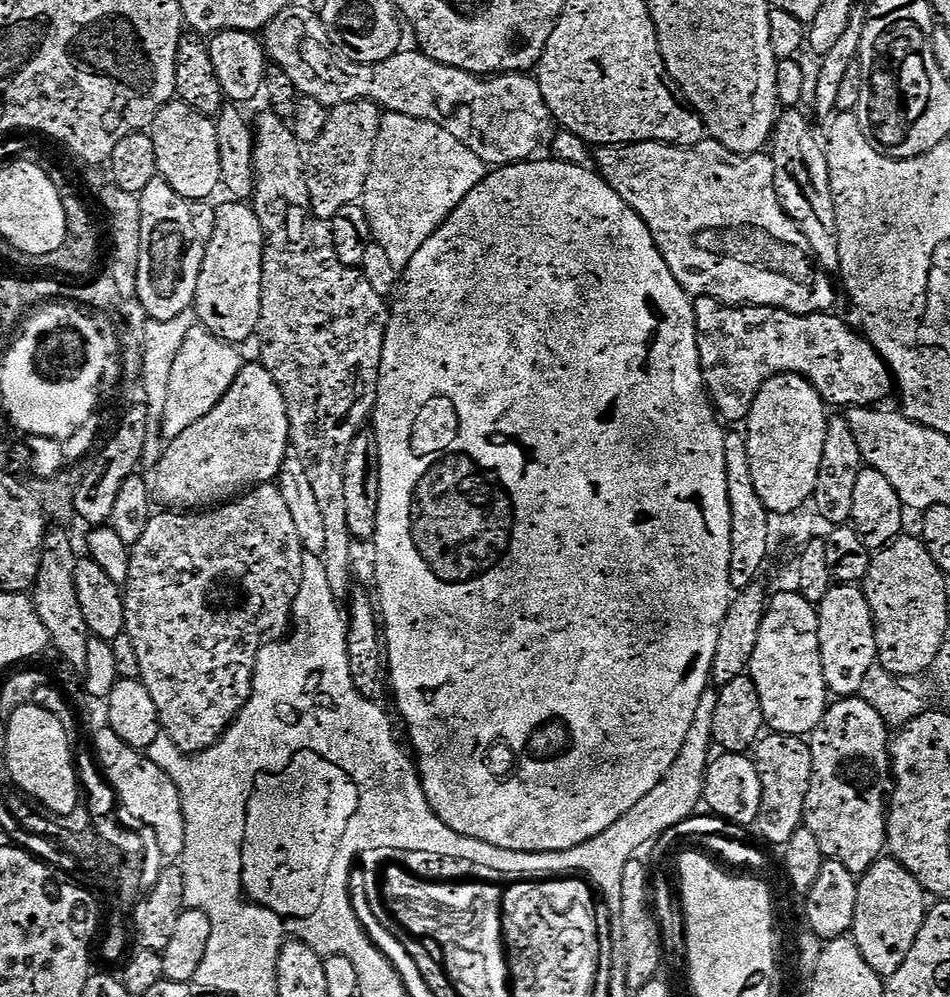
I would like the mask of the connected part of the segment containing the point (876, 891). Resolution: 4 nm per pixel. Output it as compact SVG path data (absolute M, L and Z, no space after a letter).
M895 858L876 860L859 877L856 917L850 936L866 962L882 978L892 977L902 966L904 955L914 946L924 925L924 899L924 885Z

